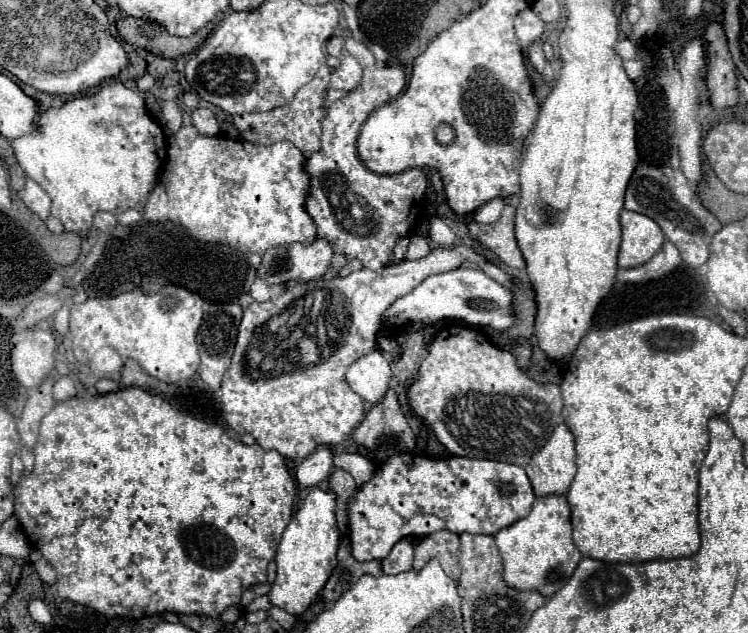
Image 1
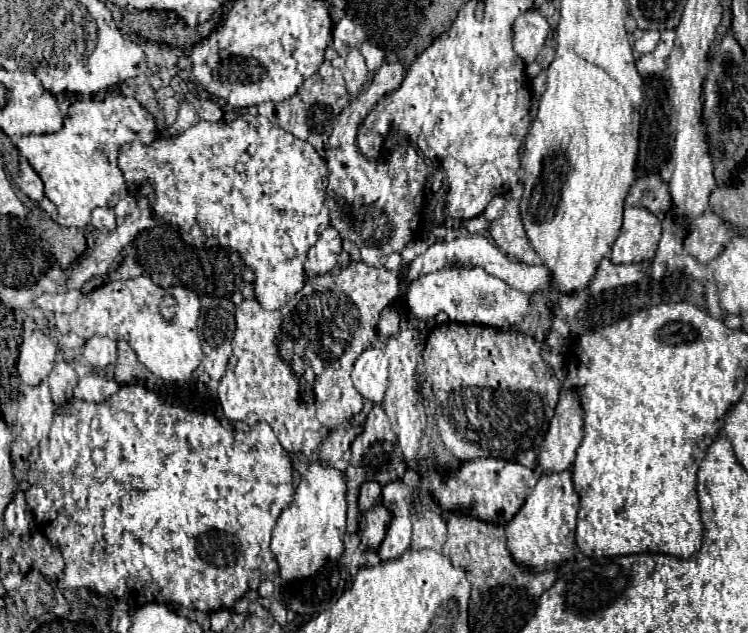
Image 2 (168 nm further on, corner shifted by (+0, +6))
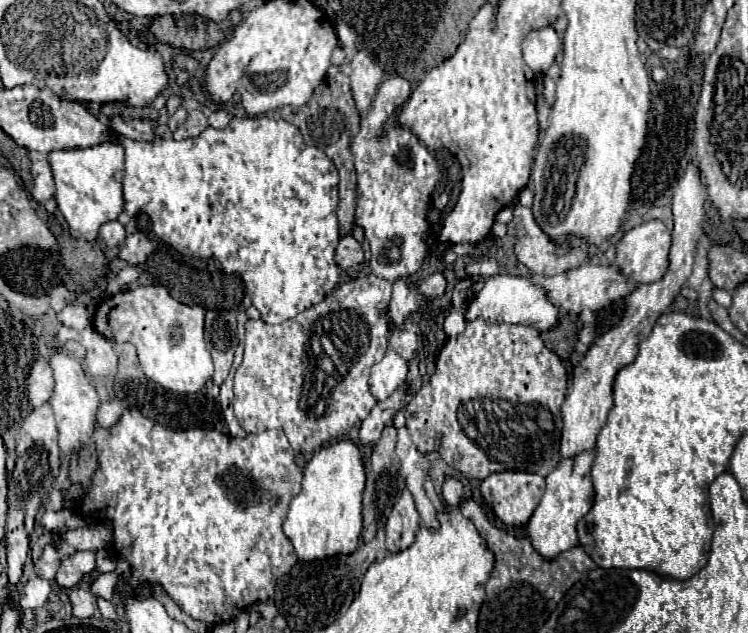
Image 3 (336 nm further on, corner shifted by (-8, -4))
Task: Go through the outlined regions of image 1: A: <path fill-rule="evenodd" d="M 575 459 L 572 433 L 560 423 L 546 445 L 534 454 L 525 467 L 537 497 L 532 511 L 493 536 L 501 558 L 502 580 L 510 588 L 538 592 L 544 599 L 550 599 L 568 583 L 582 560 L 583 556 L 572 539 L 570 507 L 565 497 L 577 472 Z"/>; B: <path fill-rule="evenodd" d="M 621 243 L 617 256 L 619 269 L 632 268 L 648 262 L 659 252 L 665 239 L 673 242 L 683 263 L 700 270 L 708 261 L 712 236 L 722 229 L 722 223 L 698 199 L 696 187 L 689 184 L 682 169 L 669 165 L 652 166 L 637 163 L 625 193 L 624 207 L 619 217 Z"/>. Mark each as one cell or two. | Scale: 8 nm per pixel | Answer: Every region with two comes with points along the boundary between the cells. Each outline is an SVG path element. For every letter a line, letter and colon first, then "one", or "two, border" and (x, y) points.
A: two, border (564, 495), (546, 495), (537, 498)
B: two, border (623, 209), (637, 211), (650, 217), (659, 226), (665, 238)

